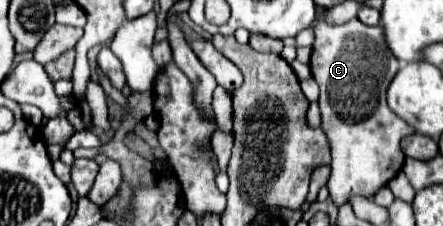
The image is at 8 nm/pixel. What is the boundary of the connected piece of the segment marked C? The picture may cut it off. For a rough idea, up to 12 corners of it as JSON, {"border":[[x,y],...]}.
{"border":[[316,25],[330,197],[372,199],[416,133],[382,27]]}

